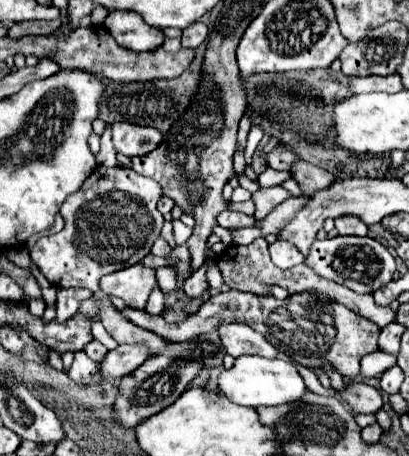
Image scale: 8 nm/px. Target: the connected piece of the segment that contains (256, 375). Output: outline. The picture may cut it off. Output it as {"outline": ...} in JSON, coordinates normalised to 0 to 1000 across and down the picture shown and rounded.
{"outline":[[[589,779],[575,800],[560,814],[540,814],[535,822],[535,857],[555,866],[579,888],[599,893],[658,893],[658,888],[692,888],[711,879],[731,879],[751,844],[741,827],[731,822],[726,805],[711,792],[687,792],[687,787],[648,787],[648,783],[623,783],[623,779]]]}

